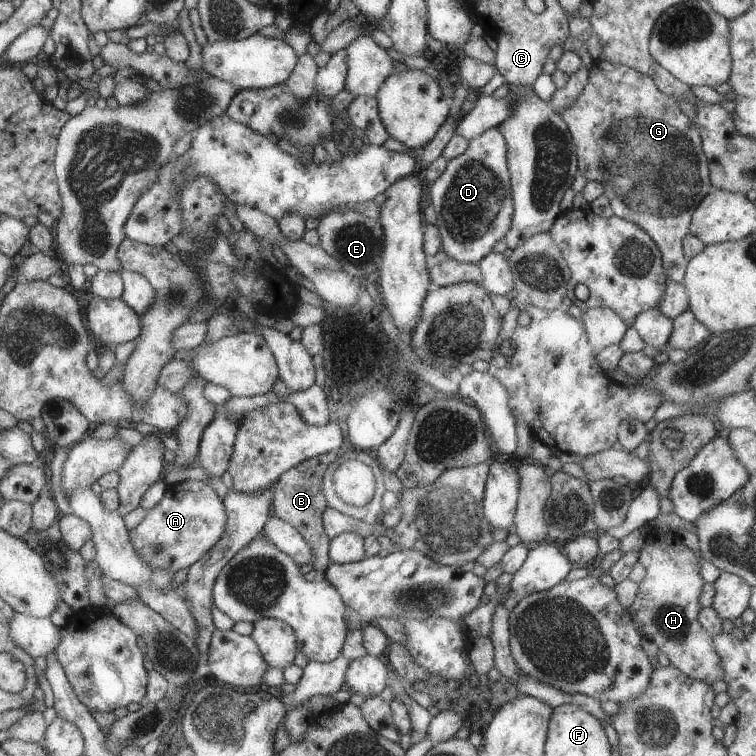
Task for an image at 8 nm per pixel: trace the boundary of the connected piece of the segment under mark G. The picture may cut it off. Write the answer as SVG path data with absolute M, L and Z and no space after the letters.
M603 59L593 63L591 73L587 78L582 92L570 102L568 107L562 109L558 114L566 125L567 131L574 143L576 149L576 166L579 175L583 176L587 181L594 181L602 186L602 194L609 201L609 206L614 216L633 222L650 237L650 240L653 240L653 243L658 247L667 281L680 284L684 278L687 262L685 256L682 254L681 240L688 234L690 217L693 215L694 209L697 208L699 202L703 200L706 194L712 190L708 180L707 162L702 154L700 137L694 128L694 123L688 121L687 116L679 110L675 99L662 94L661 90L653 83L653 80L649 76L644 76L630 67L612 64L610 61L604 61Z

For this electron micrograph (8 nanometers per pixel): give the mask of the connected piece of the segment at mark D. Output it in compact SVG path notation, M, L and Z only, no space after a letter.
M498 126L469 140L467 149L446 163L443 173L427 187L441 248L449 259L477 263L490 254L493 244L505 237L512 224L506 143Z

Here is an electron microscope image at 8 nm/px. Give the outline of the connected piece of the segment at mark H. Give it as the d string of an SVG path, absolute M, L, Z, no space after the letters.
M654 529L644 534L638 562L645 570L645 577L638 583L635 600L627 609L637 633L652 640L659 652L669 659L670 665L689 679L707 685L722 680L722 665L716 656L712 636L699 625L697 619L701 608L698 597L703 587L698 558L683 544L677 533Z

